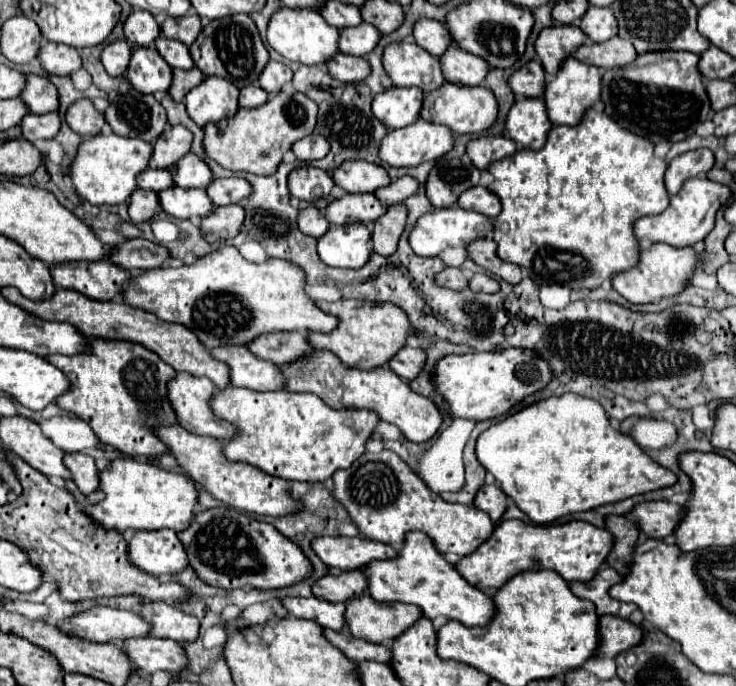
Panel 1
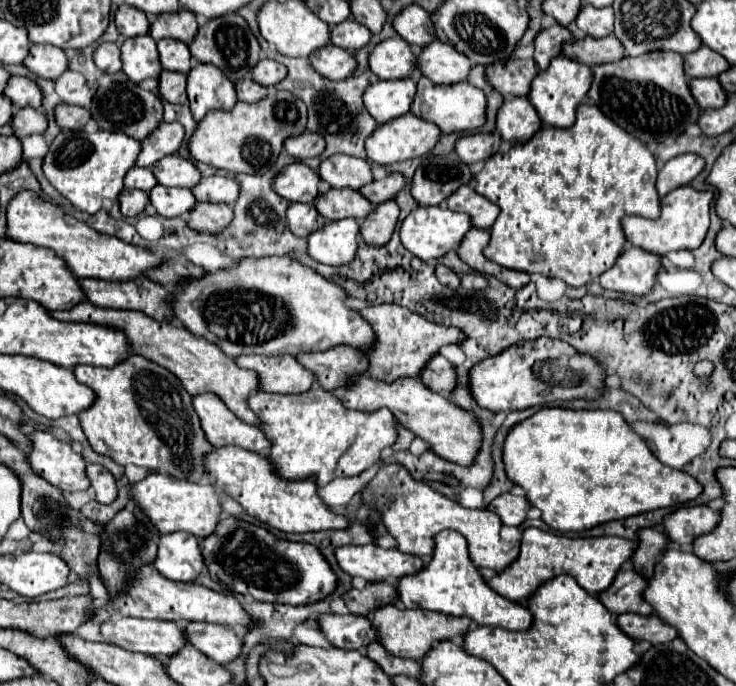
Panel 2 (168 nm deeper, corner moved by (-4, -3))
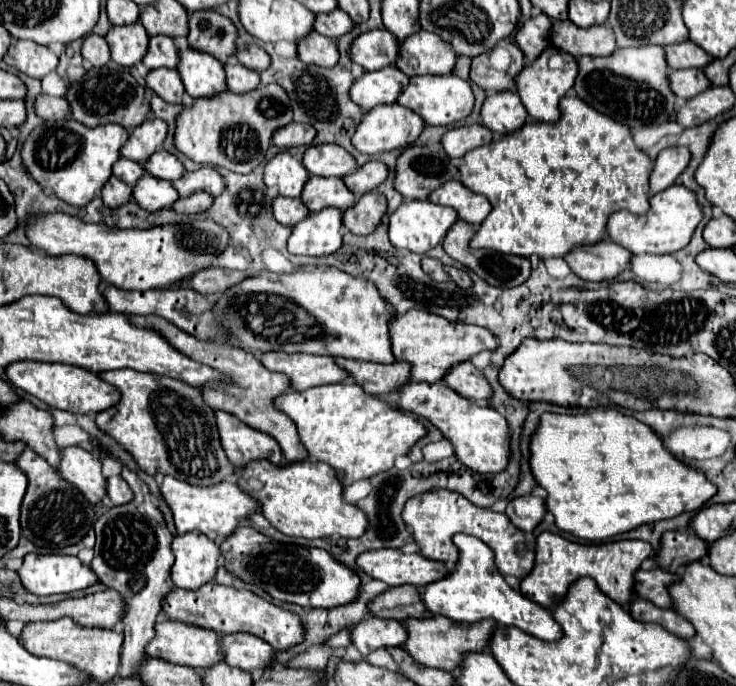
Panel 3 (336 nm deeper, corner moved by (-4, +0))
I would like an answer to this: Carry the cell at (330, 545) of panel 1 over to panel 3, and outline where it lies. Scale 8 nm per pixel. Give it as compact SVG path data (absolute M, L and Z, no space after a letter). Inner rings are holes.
M375 549L357 557L357 567L369 577L385 581L389 587L411 583L423 587L447 575L449 567L441 561L427 559L419 553L405 555L399 549Z

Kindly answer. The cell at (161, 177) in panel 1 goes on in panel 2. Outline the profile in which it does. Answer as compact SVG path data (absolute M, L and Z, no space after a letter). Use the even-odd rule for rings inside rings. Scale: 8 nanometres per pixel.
M133 168L129 174L125 174L125 188L139 188L143 192L149 192L157 184L153 172L149 168Z

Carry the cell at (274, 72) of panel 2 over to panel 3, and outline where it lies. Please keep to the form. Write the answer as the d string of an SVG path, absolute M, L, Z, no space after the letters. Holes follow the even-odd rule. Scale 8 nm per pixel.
M257 45L241 47L241 51L237 51L237 59L239 59L241 65L245 65L247 69L257 71L257 73L269 69L269 65L271 65L271 57L269 57L269 53L263 51L263 49L257 47Z

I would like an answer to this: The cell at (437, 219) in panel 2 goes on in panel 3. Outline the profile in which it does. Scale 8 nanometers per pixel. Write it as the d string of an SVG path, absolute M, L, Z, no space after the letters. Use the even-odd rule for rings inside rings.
M405 201L391 217L389 217L389 239L397 249L407 249L411 253L427 253L429 249L443 243L447 231L459 219L453 207L441 207L431 201Z

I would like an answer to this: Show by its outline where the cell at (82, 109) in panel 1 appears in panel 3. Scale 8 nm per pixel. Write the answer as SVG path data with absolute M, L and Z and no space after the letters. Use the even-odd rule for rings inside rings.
M39 95L35 101L35 111L45 121L59 121L71 117L71 107L67 99L51 97L51 95Z

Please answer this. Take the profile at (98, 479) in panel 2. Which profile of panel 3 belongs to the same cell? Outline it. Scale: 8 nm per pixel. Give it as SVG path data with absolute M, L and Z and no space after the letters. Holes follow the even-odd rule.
M115 475L115 477L107 479L107 497L109 497L109 501L113 505L125 505L125 503L129 503L129 499L133 499L131 495L133 493L131 493L129 485L125 483L125 479L121 475Z

